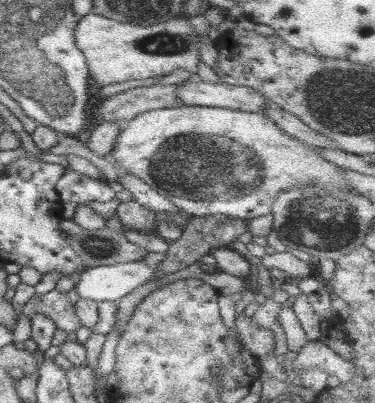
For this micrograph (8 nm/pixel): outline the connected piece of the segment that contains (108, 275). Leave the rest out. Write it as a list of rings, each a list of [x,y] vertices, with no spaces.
[[[159,260],[122,262],[112,266],[88,267],[74,287],[79,300],[118,302],[131,290],[154,277]]]

